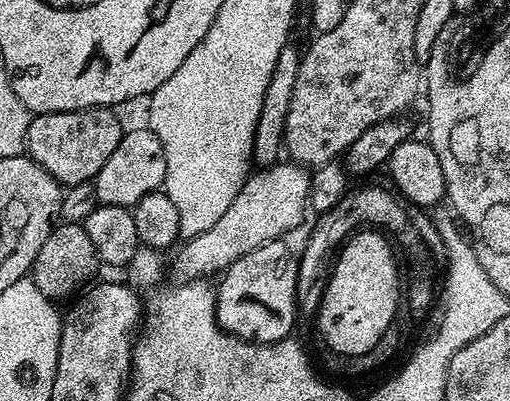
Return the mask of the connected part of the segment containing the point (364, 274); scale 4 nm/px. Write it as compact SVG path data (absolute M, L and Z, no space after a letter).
M368 228L362 229L360 232L354 233L352 237L348 239L340 247L337 262L331 266L331 273L328 276L328 282L325 286L325 295L321 301L321 309L317 311L315 315L315 322L321 325L321 334L325 337L325 342L330 347L328 348L332 353L343 355L343 354L359 354L365 353L369 349L374 348L375 344L378 344L379 338L383 336L383 332L386 332L389 327L394 325L397 317L397 306L399 297L399 271L397 268L397 262L393 258L393 248L390 246L386 238L382 234L377 233L375 230Z

